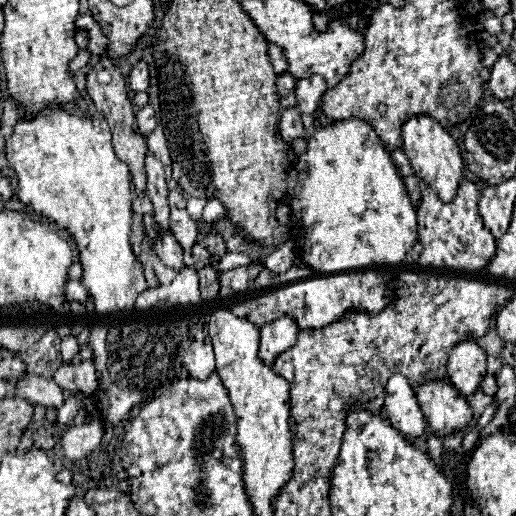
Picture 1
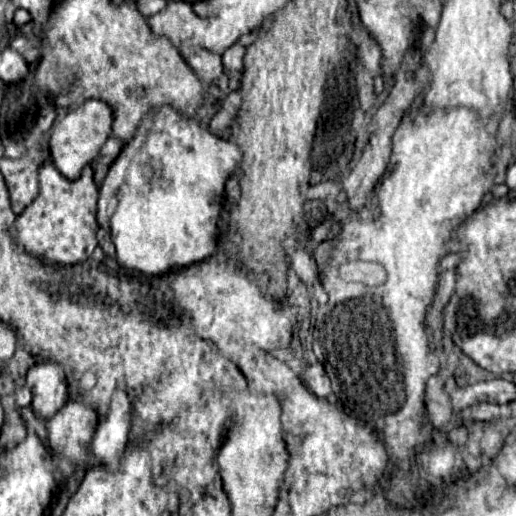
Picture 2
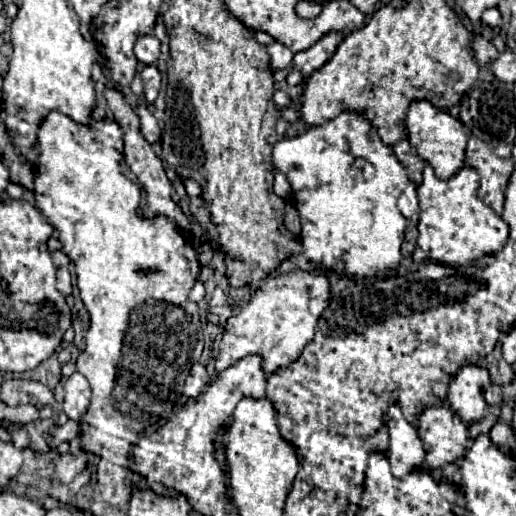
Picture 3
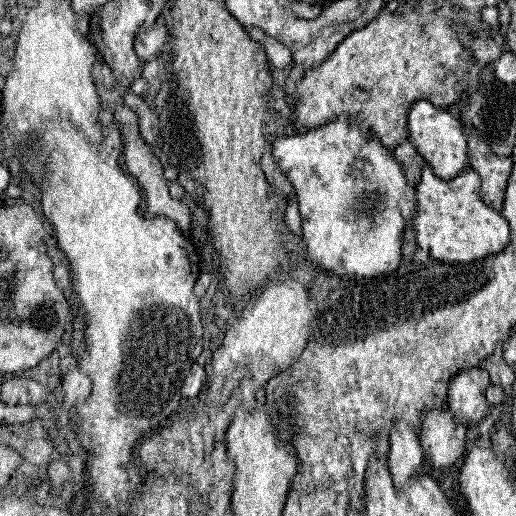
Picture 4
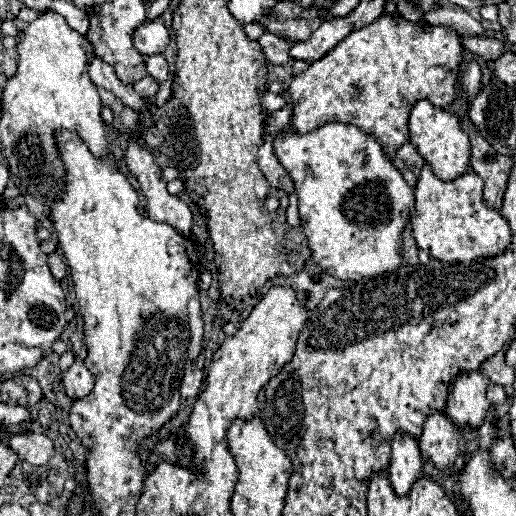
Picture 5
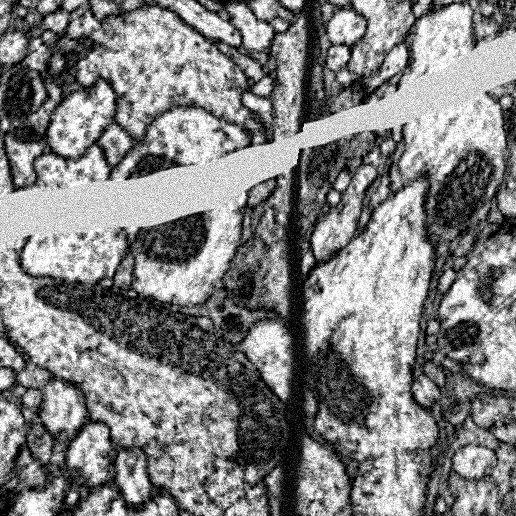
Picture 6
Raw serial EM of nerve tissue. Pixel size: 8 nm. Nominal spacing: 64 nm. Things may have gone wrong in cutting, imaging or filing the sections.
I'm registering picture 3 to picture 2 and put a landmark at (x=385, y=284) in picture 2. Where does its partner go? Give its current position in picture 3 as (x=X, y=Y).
(x=130, y=284)

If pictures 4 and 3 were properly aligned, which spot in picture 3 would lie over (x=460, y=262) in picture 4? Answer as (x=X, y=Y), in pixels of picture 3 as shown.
(x=460, y=262)

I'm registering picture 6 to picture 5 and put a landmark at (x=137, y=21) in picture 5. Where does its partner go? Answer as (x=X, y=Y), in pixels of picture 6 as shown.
(x=362, y=14)

